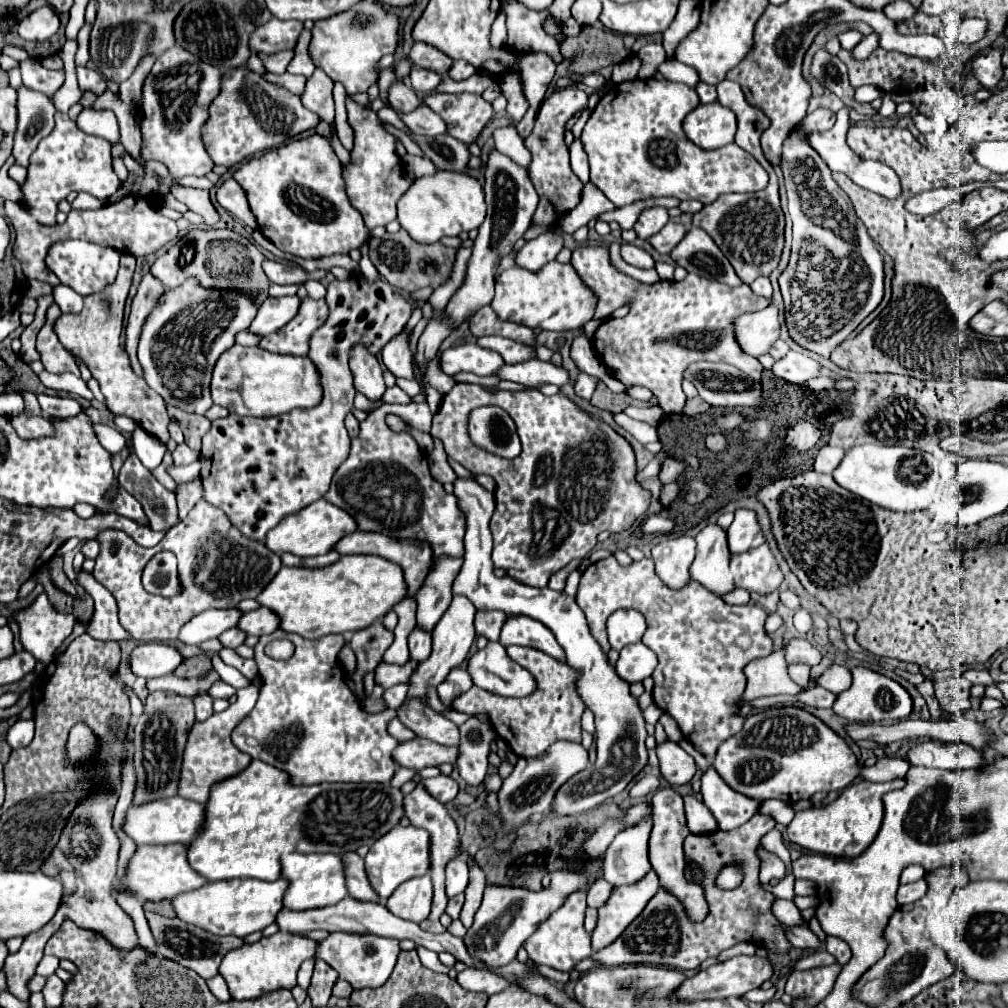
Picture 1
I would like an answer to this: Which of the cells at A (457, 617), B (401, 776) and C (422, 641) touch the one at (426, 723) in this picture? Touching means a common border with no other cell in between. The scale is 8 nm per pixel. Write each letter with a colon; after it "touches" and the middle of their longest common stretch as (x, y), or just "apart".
A: touches (415, 699)
B: apart
C: apart

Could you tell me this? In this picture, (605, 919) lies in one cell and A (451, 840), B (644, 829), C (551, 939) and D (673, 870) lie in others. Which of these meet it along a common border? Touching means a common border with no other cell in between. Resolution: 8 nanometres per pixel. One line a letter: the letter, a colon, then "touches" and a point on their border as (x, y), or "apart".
A: apart
B: touches (633, 883)
C: touches (590, 944)
D: touches (657, 875)

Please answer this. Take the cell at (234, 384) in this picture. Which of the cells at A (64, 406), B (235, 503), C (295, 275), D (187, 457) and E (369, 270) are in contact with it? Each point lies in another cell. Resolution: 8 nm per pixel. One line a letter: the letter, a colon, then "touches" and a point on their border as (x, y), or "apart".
A: apart
B: touches (293, 408)
C: apart
D: apart
E: apart

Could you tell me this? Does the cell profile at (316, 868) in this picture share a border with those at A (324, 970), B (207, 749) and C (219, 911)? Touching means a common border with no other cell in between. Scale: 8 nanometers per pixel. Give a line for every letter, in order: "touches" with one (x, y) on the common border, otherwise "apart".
A: apart
B: apart
C: touches (284, 890)

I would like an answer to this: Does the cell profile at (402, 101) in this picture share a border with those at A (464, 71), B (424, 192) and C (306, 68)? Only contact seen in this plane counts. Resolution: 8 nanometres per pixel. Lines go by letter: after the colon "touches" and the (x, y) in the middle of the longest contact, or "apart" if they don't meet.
A: apart
B: apart
C: apart

